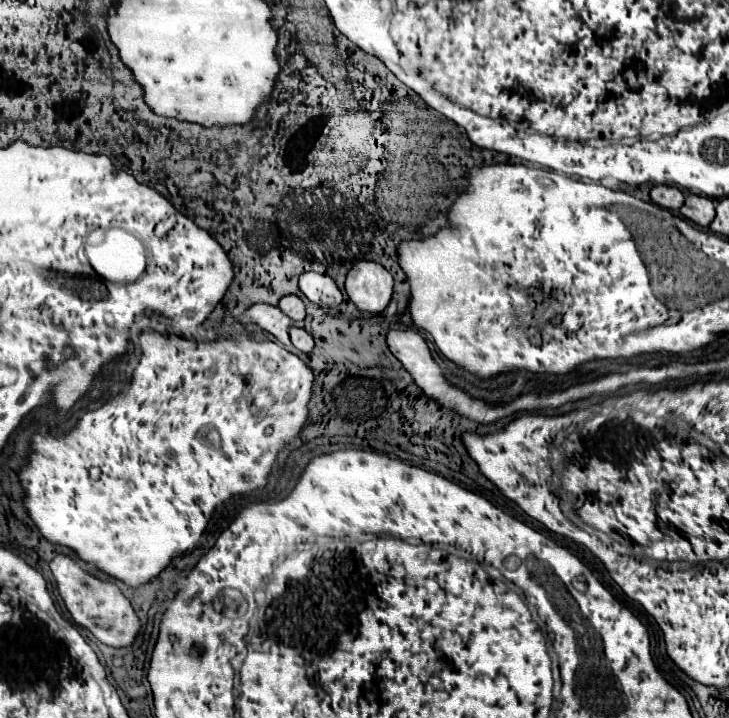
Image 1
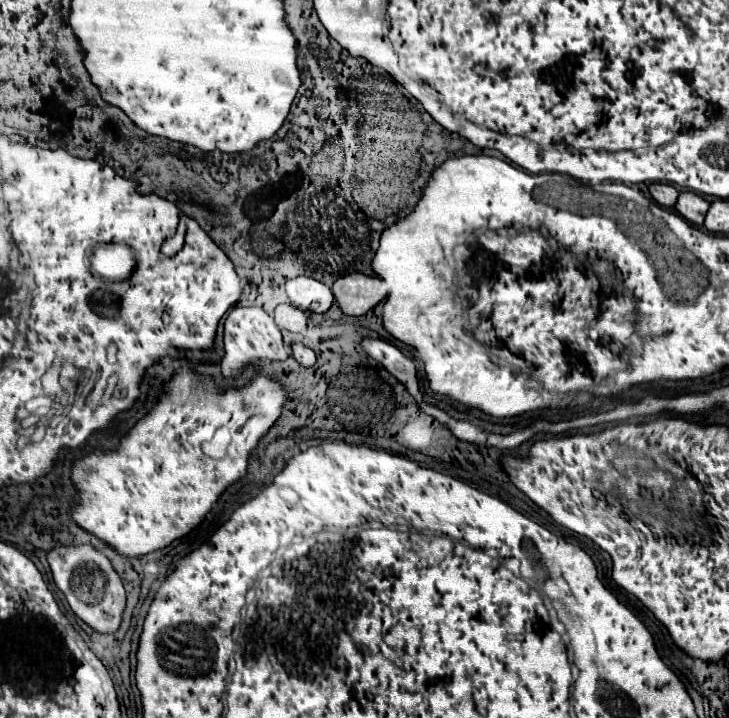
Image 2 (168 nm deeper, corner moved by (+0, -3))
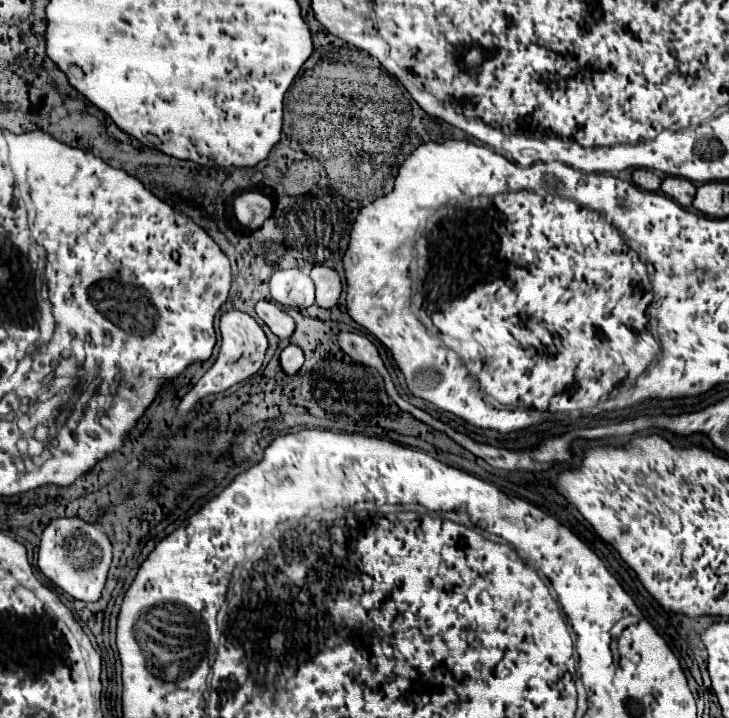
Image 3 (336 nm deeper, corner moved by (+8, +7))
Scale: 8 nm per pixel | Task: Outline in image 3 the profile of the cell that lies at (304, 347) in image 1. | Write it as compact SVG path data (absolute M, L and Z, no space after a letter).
M288 344L280 354L280 364L286 374L296 374L304 364L304 352L296 344Z

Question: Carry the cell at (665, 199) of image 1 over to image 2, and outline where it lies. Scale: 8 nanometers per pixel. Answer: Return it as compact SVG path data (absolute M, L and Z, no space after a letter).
M650 184L648 190L650 190L650 196L652 196L660 206L674 208L676 198L678 198L678 190L676 190L674 186L670 186L670 184Z

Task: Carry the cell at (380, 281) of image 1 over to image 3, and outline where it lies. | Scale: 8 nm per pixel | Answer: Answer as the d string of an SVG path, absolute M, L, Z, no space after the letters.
M316 266L312 270L312 280L316 284L316 302L322 308L332 308L338 304L342 294L342 278L336 270L326 266Z

